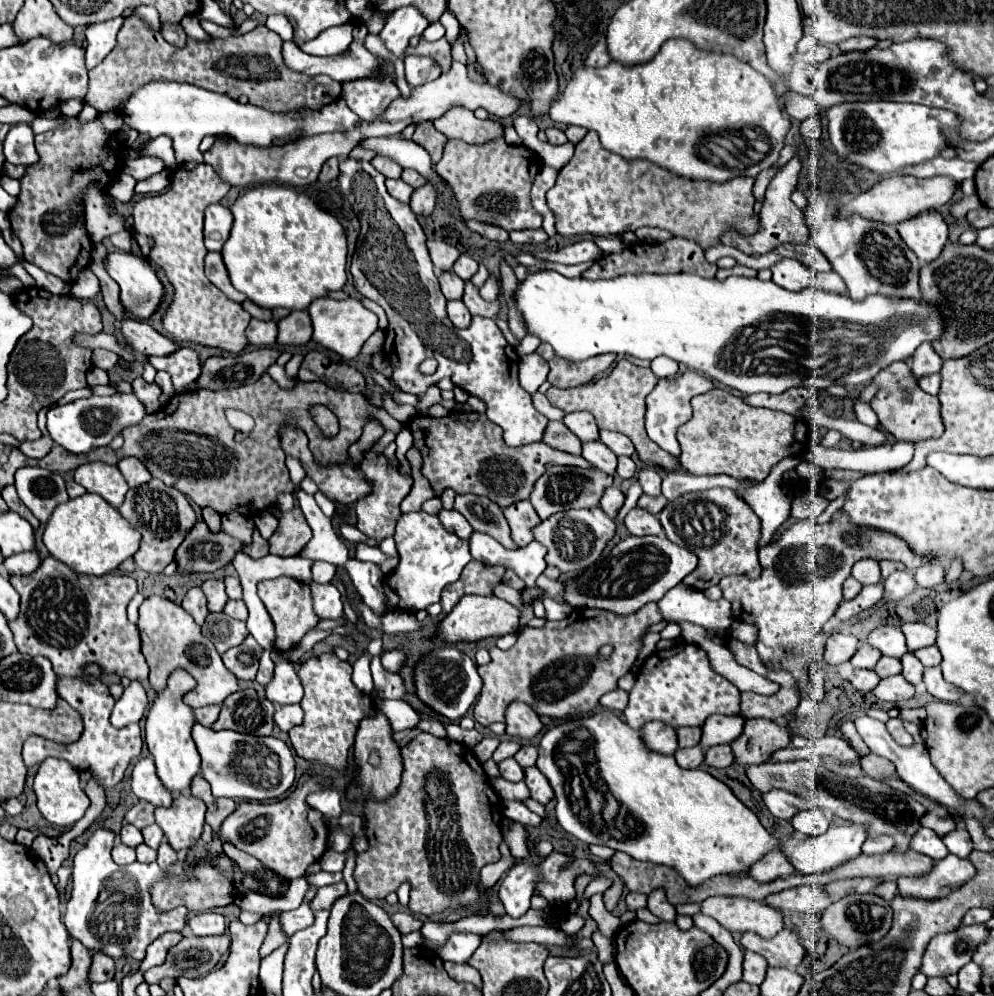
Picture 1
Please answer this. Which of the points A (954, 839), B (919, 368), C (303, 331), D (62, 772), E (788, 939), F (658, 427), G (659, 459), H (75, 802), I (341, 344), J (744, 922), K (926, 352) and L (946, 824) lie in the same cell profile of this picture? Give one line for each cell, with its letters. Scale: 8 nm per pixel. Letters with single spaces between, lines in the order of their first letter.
A
B K
C
D H
E
F
G
I
J
L

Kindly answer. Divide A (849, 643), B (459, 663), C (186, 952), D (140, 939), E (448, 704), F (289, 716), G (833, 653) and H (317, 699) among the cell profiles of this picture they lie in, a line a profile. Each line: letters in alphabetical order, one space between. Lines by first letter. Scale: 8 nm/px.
A G
B E
C
D
F
H

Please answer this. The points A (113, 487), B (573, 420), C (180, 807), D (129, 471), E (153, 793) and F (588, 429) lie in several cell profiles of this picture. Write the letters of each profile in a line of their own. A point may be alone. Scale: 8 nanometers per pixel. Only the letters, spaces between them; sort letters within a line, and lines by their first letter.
A
B F
C
D
E

